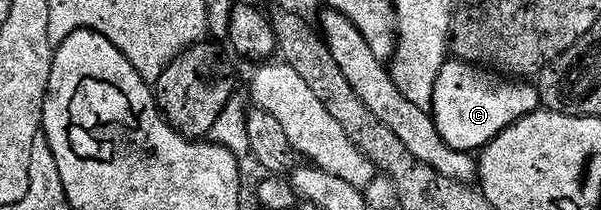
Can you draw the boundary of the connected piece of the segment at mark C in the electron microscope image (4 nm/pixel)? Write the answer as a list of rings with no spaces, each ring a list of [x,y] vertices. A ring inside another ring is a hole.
[[[447,60],[436,76],[432,117],[442,139],[463,152],[478,152],[512,124],[539,109],[538,91],[526,80],[511,80],[471,62]]]

